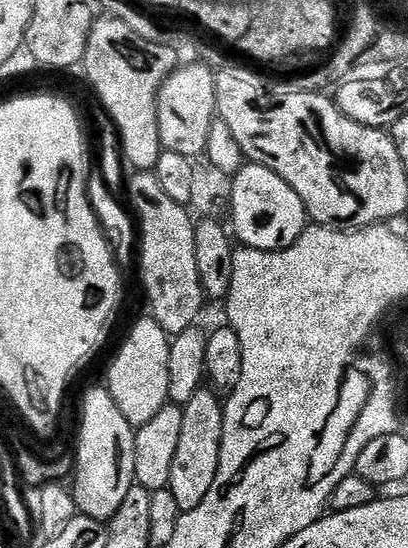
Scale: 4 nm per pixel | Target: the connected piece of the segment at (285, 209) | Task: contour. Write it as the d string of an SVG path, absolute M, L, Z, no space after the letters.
M249 162L232 175L232 179L227 210L233 213L232 233L241 246L249 246L253 250L286 250L299 240L299 236L303 236L310 217L303 200L299 200L295 188L291 188L283 176L275 176L271 168L258 162Z

